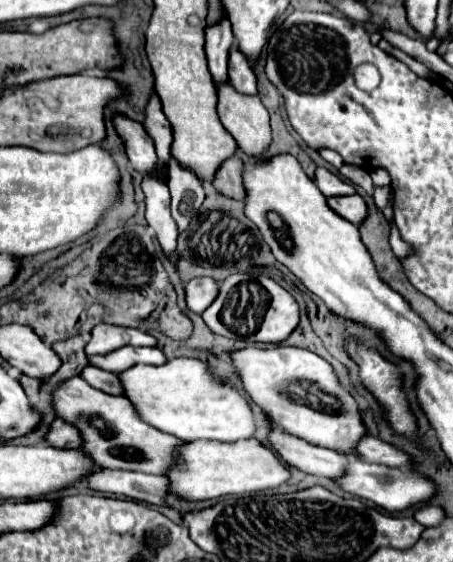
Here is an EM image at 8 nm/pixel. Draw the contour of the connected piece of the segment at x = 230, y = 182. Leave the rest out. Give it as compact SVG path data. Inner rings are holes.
M229 157L227 161L223 161L223 165L217 169L215 177L213 177L213 187L217 189L217 193L231 197L231 199L245 199L245 191L243 191L243 161L239 157Z

